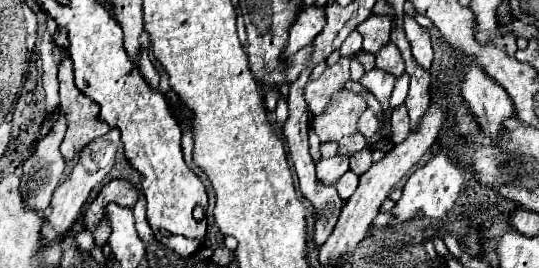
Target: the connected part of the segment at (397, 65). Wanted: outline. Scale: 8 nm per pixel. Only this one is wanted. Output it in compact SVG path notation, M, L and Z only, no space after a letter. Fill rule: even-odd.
M388 42L380 52L376 52L376 68L386 70L394 78L400 78L404 74L404 60L402 60L396 44Z

